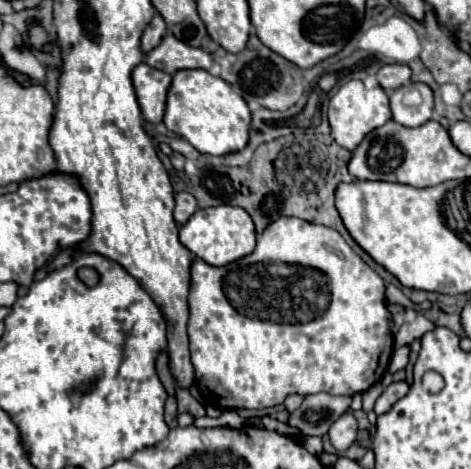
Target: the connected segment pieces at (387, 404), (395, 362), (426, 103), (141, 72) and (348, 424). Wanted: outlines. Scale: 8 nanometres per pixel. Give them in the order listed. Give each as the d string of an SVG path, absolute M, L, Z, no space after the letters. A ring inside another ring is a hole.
M392 382L384 394L376 400L376 406L374 406L374 412L380 416L380 414L386 414L402 396L408 394L408 384L406 382Z
M402 346L402 348L396 348L396 350L394 350L394 354L392 354L392 358L390 358L390 366L388 366L390 374L406 368L406 364L408 364L408 352L410 352L408 346Z
M408 84L392 92L390 96L390 108L392 108L392 118L402 124L402 126L422 126L432 118L434 110L434 96L432 90L426 84ZM408 90L418 90L422 96L422 102L418 106L406 106L404 104L404 94Z
M142 62L134 68L132 82L134 82L136 98L138 98L144 120L154 122L154 124L162 122L172 76Z
M352 412L342 414L342 418L338 418L338 422L334 422L330 426L330 442L338 452L348 450L354 442L356 442L356 434L358 434L358 424L356 418L352 416Z

